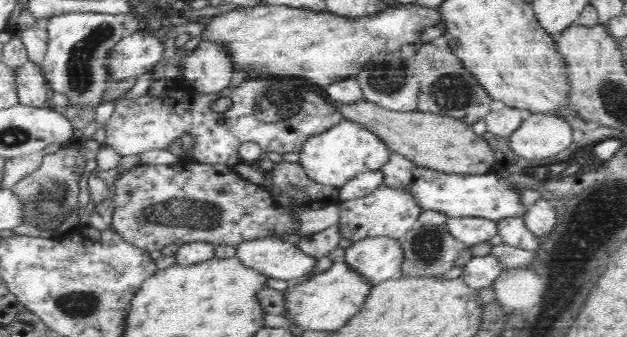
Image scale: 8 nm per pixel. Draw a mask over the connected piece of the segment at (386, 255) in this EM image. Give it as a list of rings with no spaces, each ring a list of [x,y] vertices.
[[[368,235],[346,251],[346,262],[372,278],[374,285],[400,275],[404,261],[402,243],[390,235]]]

